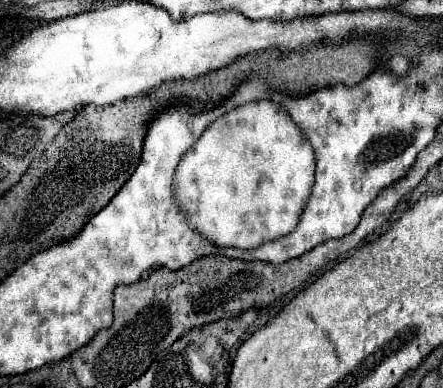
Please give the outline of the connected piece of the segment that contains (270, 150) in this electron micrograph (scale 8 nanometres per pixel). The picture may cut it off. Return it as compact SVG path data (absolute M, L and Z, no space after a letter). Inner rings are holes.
M254 101L214 121L182 155L172 197L188 225L208 243L248 251L296 229L312 195L314 173L314 149L288 111L274 101Z

